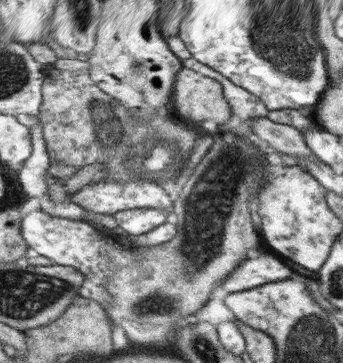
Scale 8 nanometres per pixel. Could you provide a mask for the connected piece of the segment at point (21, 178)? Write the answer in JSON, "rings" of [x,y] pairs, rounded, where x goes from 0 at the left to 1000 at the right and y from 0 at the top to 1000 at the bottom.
{"rings":[[[117,328],[105,344],[93,344],[85,358],[90,383],[90,424],[67,444],[58,468],[52,468],[52,504],[64,515],[70,537],[82,545],[117,545],[134,521],[128,501],[128,477],[137,477],[143,433],[134,419],[134,388],[122,369],[122,339]]]}

